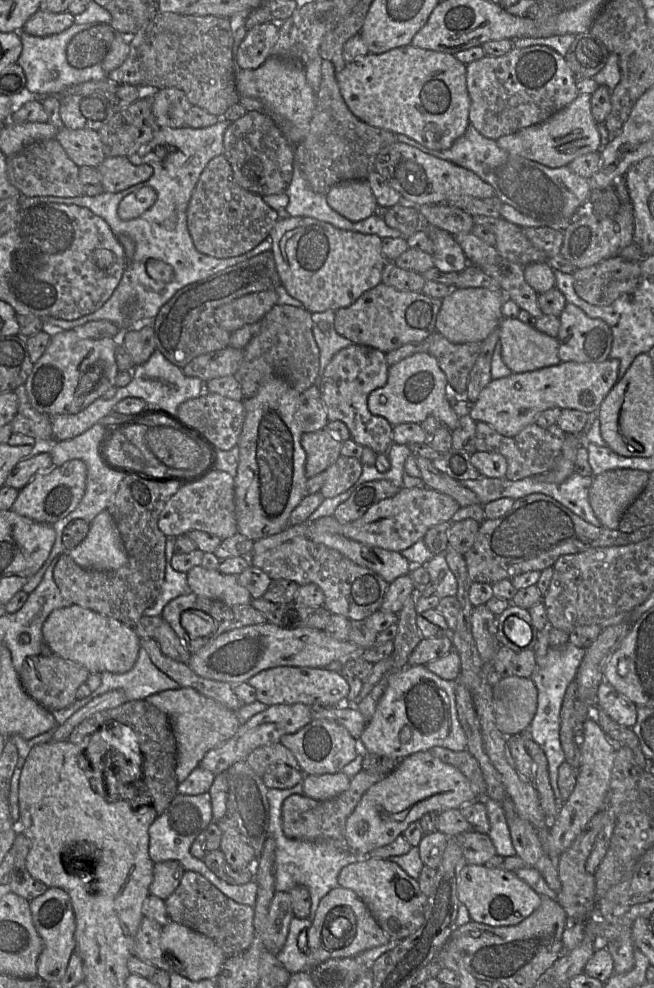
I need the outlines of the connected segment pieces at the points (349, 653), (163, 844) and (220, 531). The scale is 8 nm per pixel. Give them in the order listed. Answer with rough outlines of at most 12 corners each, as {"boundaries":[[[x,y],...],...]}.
{"boundaries":[[[236,628],[191,654],[237,684],[270,668],[323,668],[365,650],[325,631]],[[178,793],[149,827],[154,863],[178,861],[239,904],[254,907],[252,880],[221,880],[190,848],[215,821],[208,793]],[[217,469],[182,485],[158,527],[222,540],[238,532],[234,477]]]}

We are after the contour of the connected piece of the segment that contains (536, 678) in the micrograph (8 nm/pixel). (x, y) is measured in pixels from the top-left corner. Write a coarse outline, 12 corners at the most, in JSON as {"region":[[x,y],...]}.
{"region":[[549,648],[530,678],[538,707],[527,733],[545,753],[559,805],[566,762],[561,710],[585,649]]}

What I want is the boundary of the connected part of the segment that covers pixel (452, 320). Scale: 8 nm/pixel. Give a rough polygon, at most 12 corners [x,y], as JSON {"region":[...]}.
{"region":[[453,287],[436,331],[481,343],[503,318],[502,290]]}

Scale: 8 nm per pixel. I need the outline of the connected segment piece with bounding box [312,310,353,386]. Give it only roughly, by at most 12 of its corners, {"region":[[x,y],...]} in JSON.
{"region":[[335,311],[312,313],[320,351],[316,385],[340,350],[353,344],[334,328]]}

